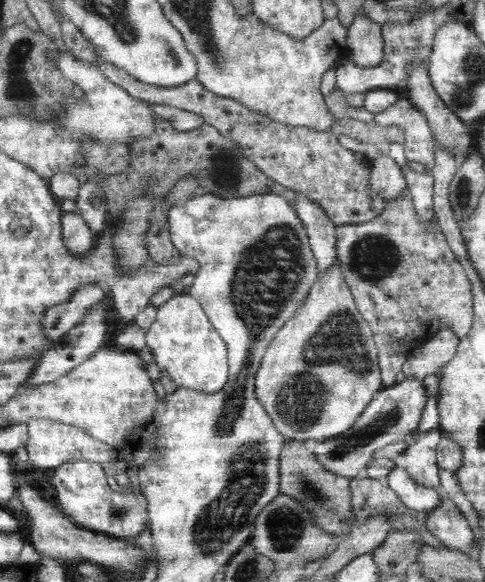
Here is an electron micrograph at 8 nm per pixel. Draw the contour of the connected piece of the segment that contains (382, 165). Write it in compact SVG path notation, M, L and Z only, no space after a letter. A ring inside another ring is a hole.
M387 154L370 160L371 195L381 193L385 197L385 206L392 203L405 189L408 182L395 160Z

